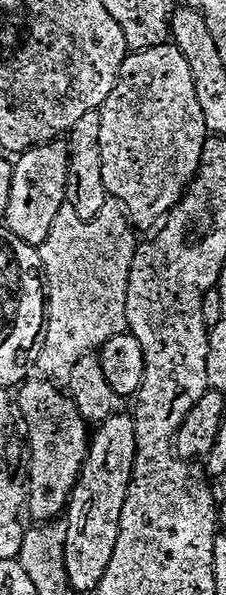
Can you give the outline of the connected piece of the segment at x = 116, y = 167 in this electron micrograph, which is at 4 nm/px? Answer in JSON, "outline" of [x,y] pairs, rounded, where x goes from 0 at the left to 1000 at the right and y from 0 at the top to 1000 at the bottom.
{"outline":[[[761,74],[562,89],[531,108],[513,141],[442,180],[429,259],[469,324],[531,341],[580,380],[615,388],[695,382],[735,358],[805,334],[805,324],[894,272],[894,244],[916,230],[903,188],[867,168],[850,121],[832,121],[832,101],[814,101],[805,89]]]}

